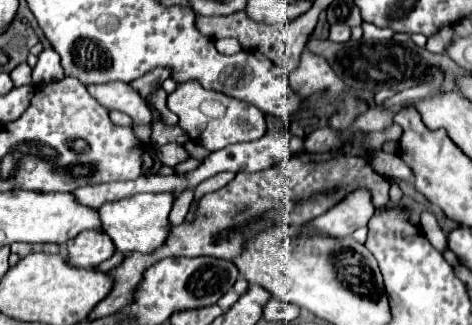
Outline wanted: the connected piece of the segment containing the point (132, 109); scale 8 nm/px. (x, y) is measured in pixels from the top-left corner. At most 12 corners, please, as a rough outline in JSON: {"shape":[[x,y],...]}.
{"shape":[[91,84],[89,94],[135,124],[151,122],[145,100],[129,84]]}

